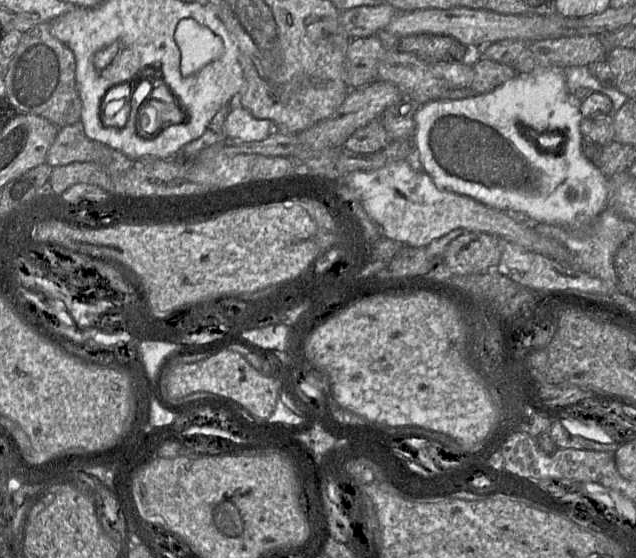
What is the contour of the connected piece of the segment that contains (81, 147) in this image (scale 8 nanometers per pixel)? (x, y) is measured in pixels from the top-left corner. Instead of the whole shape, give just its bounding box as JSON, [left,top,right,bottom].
[45,122,107,168]

